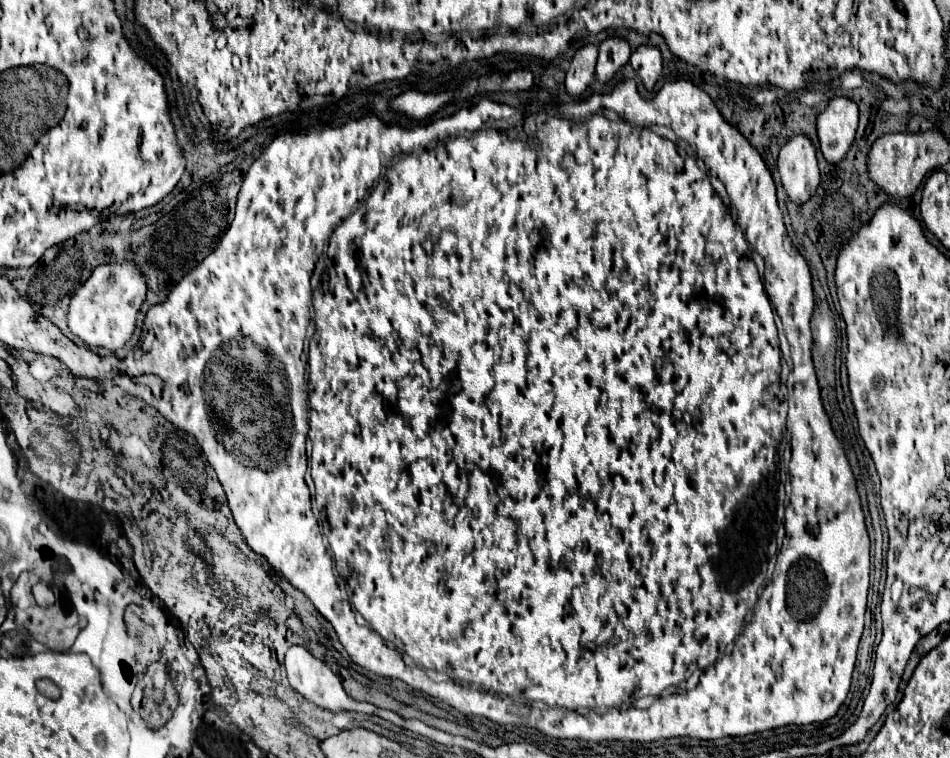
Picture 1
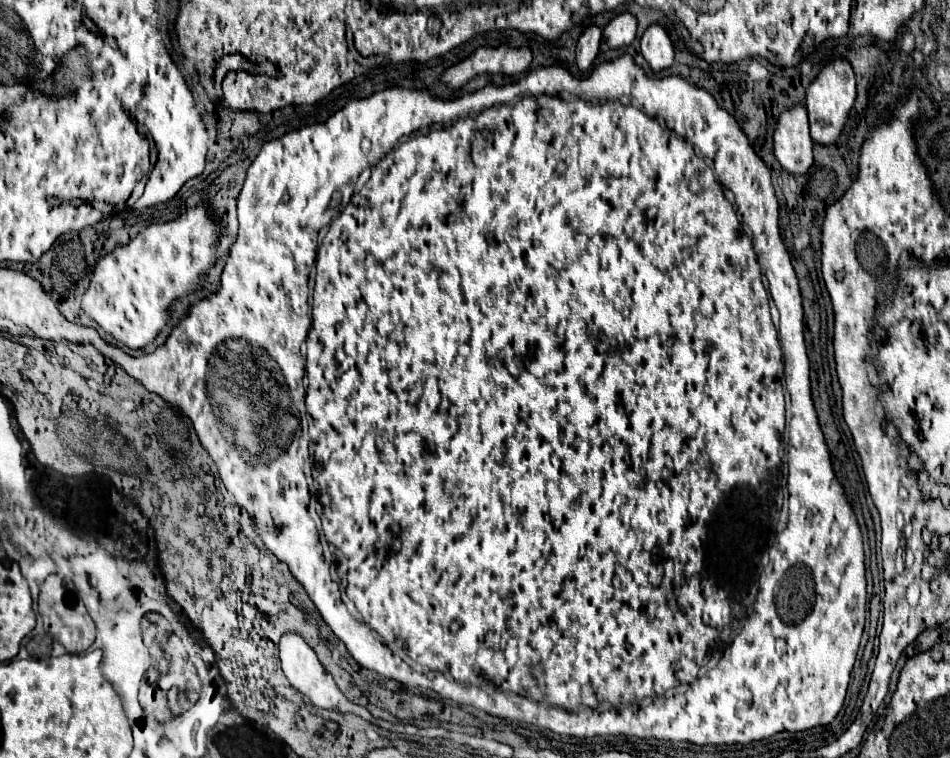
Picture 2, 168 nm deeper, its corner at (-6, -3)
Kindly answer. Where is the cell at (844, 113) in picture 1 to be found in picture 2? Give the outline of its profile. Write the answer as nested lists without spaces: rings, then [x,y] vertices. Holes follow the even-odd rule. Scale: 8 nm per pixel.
[[[832,58],[828,60],[818,76],[806,88],[806,110],[810,116],[810,136],[820,144],[832,144],[842,134],[846,118],[856,100],[856,80],[852,66],[846,58]]]

